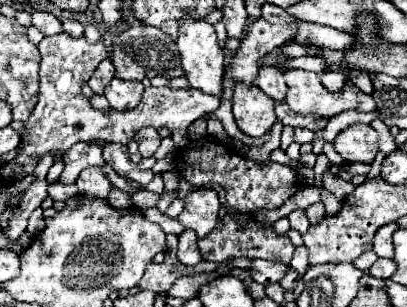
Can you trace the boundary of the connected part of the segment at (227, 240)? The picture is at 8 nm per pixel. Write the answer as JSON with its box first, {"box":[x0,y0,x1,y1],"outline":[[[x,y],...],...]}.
{"box":[199,214,295,264],"outline":[[[225,214],[223,218],[217,220],[217,226],[211,230],[211,234],[207,234],[205,238],[199,240],[199,250],[201,250],[203,260],[211,260],[211,262],[227,262],[231,258],[263,258],[263,260],[289,264],[293,258],[295,246],[291,244],[291,240],[287,236],[275,234],[273,226],[269,226],[269,224],[261,224],[253,218],[249,218],[243,228],[243,226],[239,226],[239,222],[233,216]]]}

